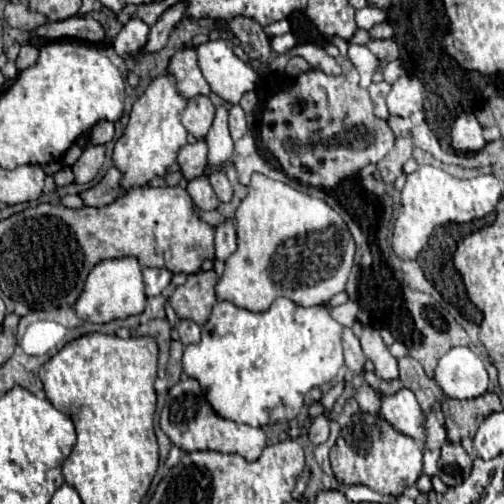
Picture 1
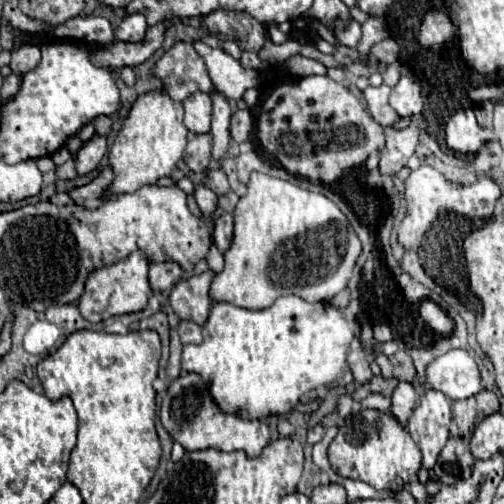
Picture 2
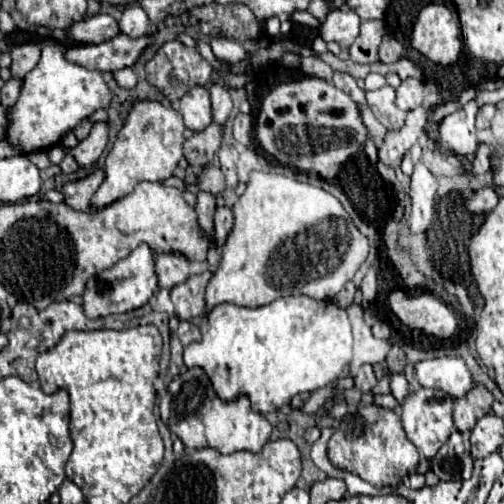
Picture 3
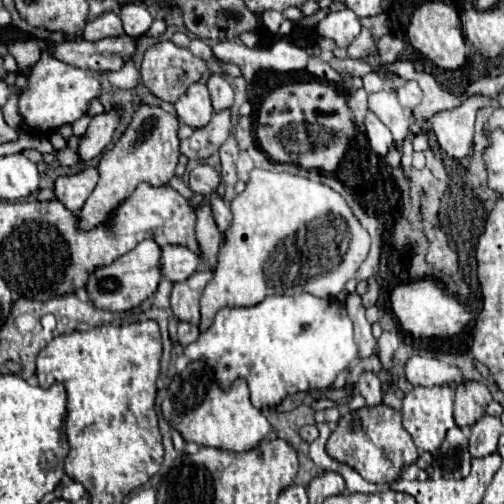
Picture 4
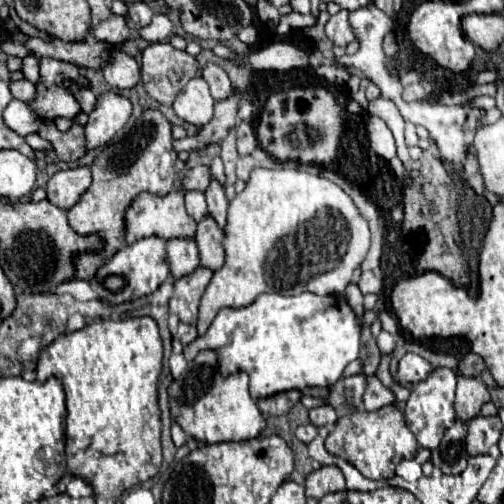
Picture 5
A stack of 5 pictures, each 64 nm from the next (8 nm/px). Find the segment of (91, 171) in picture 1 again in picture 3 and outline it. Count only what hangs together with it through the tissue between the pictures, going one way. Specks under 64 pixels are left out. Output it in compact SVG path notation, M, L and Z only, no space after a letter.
M94 122L90 134L70 150L80 166L92 166L100 158L108 144L108 132L110 132L108 122Z

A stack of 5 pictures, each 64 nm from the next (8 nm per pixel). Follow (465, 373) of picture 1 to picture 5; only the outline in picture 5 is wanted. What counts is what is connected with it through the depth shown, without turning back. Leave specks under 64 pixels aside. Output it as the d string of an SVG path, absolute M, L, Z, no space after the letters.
M408 352L408 354L404 354L404 356L400 358L394 380L396 380L398 384L406 384L406 382L416 384L416 382L420 382L420 380L426 380L432 370L434 370L432 364L428 364L428 362L426 362L424 358L420 358L418 354Z

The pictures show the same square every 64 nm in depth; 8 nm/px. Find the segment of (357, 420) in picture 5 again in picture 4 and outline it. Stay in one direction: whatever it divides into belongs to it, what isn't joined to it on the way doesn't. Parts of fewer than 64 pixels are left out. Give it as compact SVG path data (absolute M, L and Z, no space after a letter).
M384 404L344 414L326 442L326 452L374 484L390 484L398 480L402 468L414 464L418 458L418 448L414 446L412 436L404 430L400 412Z

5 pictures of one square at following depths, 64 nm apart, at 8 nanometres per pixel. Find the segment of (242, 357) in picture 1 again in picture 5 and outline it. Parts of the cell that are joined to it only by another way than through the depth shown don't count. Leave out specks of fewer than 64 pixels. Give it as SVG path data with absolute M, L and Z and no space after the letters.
M260 294L250 306L222 308L208 332L184 348L184 358L192 360L202 350L216 350L224 376L240 370L250 376L254 400L292 388L328 388L342 376L348 362L360 356L362 326L362 316L348 306L344 296Z

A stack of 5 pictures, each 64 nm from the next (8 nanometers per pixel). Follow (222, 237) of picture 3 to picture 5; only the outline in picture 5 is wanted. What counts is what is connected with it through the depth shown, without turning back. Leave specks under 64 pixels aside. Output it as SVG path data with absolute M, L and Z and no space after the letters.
M212 176L210 186L204 192L206 204L208 204L208 214L218 222L220 228L226 226L226 210L228 210L228 200L224 194L224 186Z

